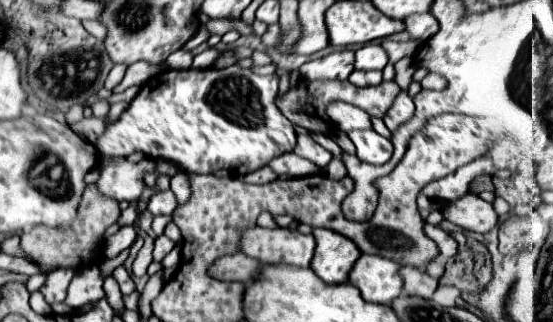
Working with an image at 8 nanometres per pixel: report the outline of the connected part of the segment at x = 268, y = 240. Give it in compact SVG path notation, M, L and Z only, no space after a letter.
M248 227L240 237L240 251L260 263L290 263L296 267L310 267L314 255L314 237L292 229L264 229Z

